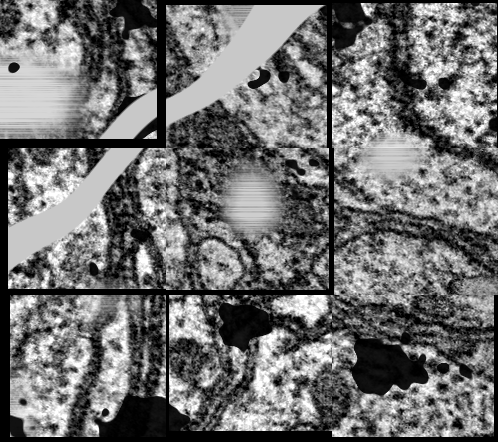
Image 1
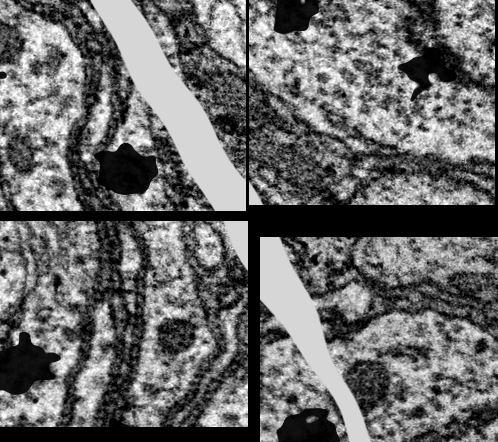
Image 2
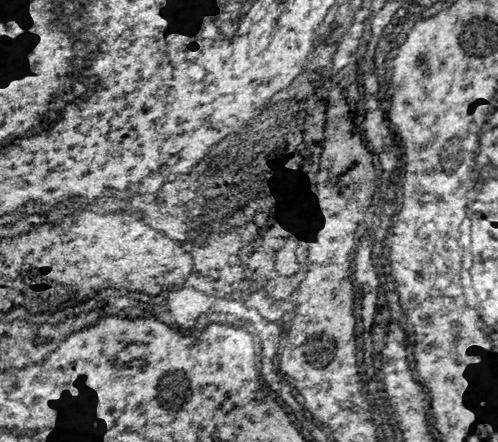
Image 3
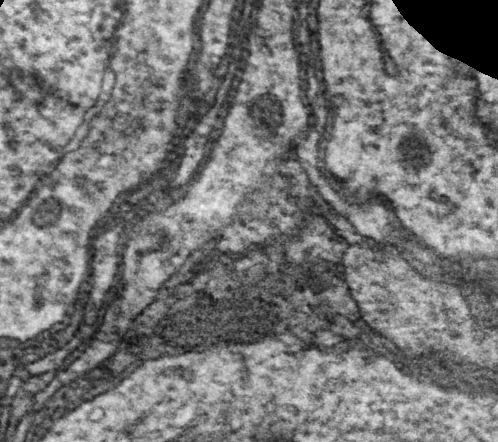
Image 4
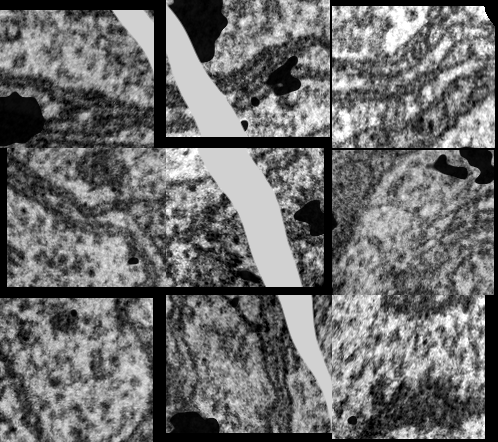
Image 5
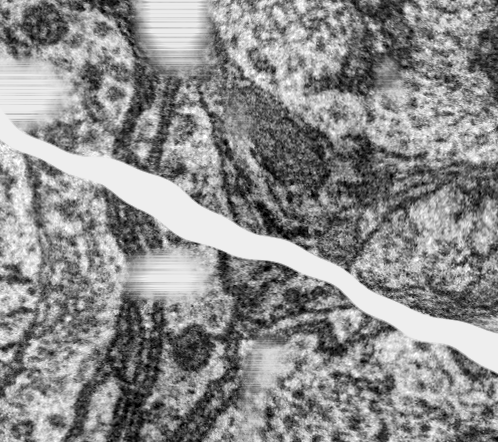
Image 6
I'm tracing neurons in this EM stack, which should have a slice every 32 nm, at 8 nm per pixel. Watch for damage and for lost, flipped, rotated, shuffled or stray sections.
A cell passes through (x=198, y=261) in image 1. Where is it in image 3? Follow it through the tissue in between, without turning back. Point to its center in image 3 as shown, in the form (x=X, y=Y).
(x=285, y=261)

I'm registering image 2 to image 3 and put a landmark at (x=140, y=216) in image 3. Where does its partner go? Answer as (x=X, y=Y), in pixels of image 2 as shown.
(x=374, y=174)

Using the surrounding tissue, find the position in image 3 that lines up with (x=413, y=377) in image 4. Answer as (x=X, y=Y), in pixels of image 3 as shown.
(x=60, y=192)

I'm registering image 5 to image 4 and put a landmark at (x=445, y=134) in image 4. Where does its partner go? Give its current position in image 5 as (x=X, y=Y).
(x=33, y=342)

